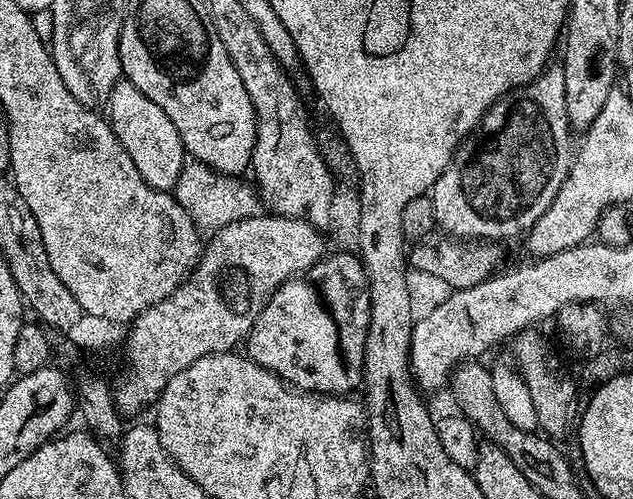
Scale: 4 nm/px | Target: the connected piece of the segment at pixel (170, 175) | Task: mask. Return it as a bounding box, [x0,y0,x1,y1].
[107,79,187,191]

